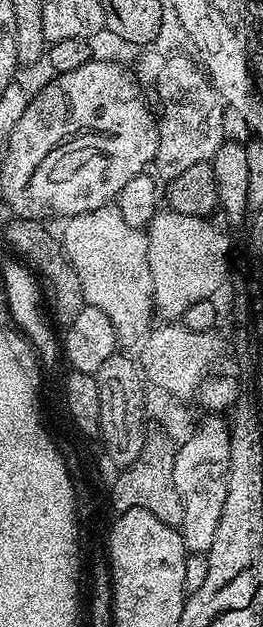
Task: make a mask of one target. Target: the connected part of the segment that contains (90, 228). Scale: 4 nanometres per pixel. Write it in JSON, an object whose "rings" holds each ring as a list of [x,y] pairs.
{"rings":[[[110,204],[103,208],[95,208],[95,212],[83,212],[68,219],[60,241],[70,264],[78,273],[85,305],[99,308],[99,312],[104,312],[107,320],[111,320],[111,328],[115,328],[118,347],[129,348],[125,346],[133,345],[136,347],[144,341],[152,327],[151,320],[155,318],[154,278],[151,276],[148,235],[127,224],[116,205]]]}

